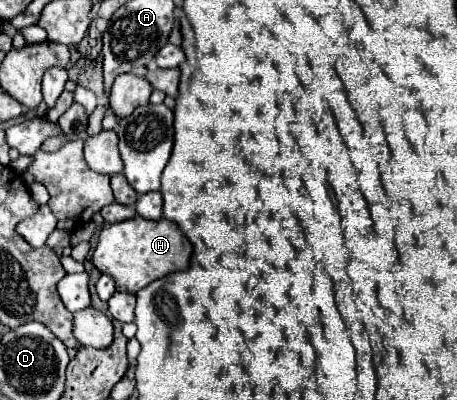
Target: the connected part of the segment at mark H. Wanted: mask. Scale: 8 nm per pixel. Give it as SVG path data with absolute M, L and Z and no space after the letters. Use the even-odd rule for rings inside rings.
M160 191L138 195L136 213L130 221L118 221L112 225L104 225L100 229L100 241L92 255L92 263L100 273L112 275L118 291L138 293L148 283L176 271L184 271L192 257L192 245L180 231L180 227L162 217L162 195ZM154 219L154 221L150 221ZM158 219L158 221L156 221Z

